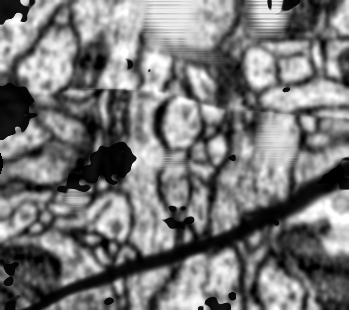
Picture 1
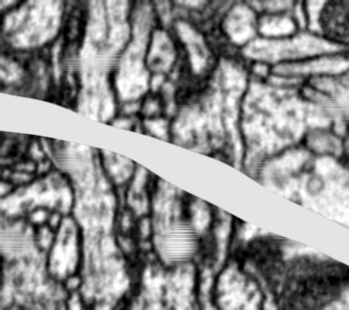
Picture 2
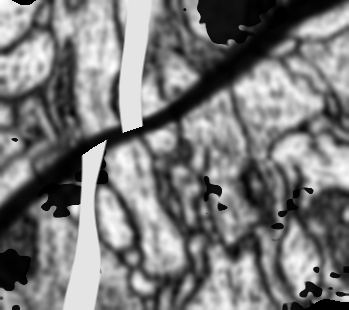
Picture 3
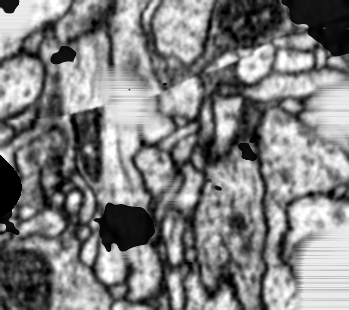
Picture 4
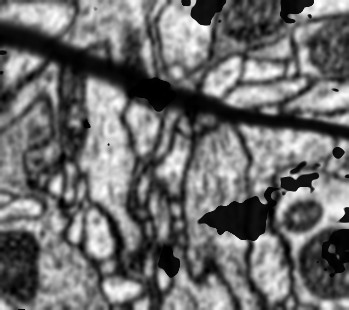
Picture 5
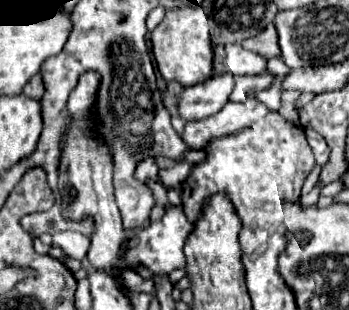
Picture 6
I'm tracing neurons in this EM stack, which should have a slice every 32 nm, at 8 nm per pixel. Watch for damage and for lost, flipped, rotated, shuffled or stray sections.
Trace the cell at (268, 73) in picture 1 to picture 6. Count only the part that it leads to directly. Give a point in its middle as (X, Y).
(198, 103)

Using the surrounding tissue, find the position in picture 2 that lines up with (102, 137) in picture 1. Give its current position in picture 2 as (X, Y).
(54, 88)

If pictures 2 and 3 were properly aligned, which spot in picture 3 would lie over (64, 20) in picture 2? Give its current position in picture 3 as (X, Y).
(57, 59)

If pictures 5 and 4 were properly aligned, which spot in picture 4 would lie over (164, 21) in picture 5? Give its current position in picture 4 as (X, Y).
(160, 17)

